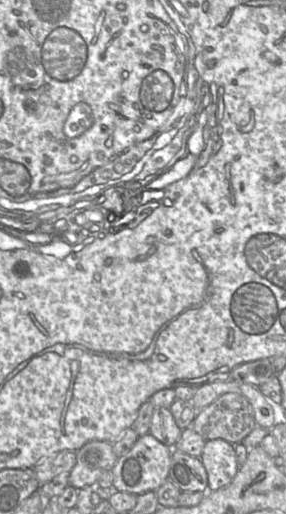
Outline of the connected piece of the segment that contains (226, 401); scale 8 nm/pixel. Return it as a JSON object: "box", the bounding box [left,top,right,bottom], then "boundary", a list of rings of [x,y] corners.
{"box":[192,393,256,443],"boundary":[[[225,393],[202,410],[198,410],[192,428],[204,440],[223,439],[241,443],[256,427],[254,410],[246,397]]]}

